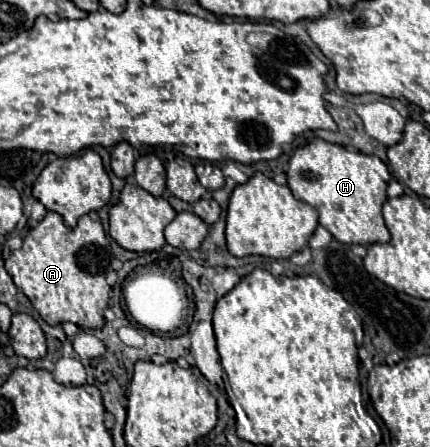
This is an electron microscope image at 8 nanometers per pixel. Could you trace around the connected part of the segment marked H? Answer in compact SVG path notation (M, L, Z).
M313 138L295 148L286 176L294 198L314 206L320 214L320 226L324 226L338 242L366 246L390 240L390 232L382 220L390 172L378 156L350 152L340 144Z

